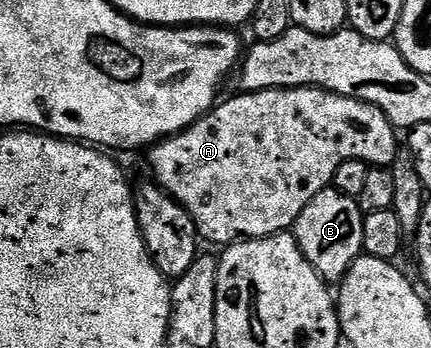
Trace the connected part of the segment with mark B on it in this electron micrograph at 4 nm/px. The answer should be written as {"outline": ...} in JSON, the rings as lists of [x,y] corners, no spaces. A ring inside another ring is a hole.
{"outline":[[[334,187],[323,188],[320,193],[298,214],[294,235],[302,254],[314,266],[317,274],[326,282],[339,282],[350,270],[353,262],[364,250],[362,246],[362,222],[364,212],[355,196],[342,194]]]}

